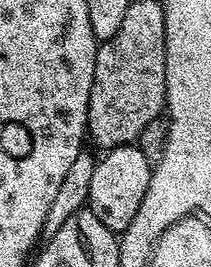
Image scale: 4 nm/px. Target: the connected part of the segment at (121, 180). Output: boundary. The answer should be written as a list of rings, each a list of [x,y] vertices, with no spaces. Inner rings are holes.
[[[136,143],[110,149],[102,157],[105,158],[97,161],[95,175],[91,175],[87,208],[95,215],[95,219],[99,219],[99,223],[103,223],[103,227],[120,235],[131,223],[131,219],[135,219],[135,211],[139,211],[147,183],[151,183],[153,165]]]

